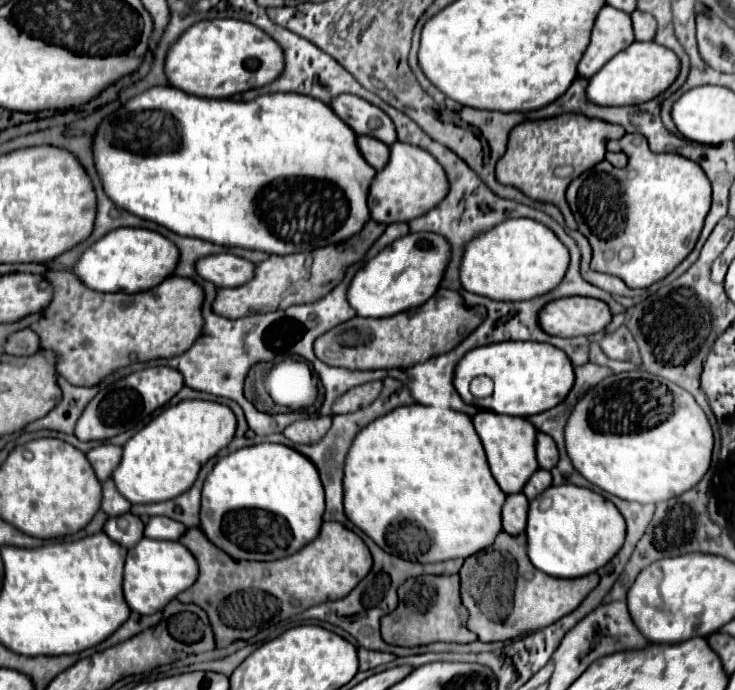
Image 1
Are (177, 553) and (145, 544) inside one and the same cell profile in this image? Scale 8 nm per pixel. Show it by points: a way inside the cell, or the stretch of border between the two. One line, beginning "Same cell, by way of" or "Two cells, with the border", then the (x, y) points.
Same cell, by way of (163, 559)

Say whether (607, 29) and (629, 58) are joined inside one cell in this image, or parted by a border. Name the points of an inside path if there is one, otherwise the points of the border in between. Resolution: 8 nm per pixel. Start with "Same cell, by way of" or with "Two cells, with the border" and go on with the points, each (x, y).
Two cells, with the border (589, 80), (612, 57), (615, 57), (620, 51), (627, 49), (635, 40)

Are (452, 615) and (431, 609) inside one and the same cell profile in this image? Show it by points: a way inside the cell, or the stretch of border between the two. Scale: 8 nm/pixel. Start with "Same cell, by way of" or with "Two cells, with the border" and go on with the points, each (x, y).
Same cell, by way of (442, 611)

